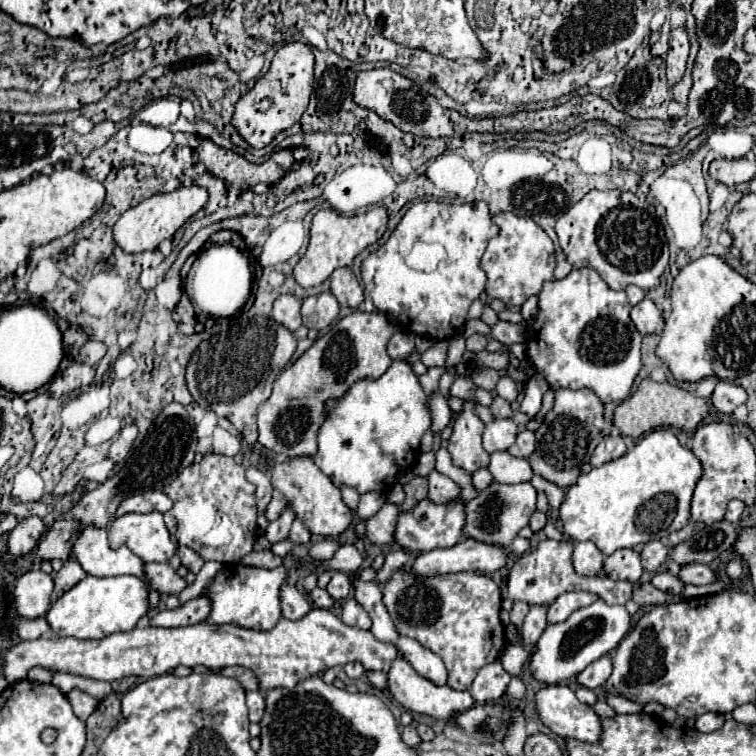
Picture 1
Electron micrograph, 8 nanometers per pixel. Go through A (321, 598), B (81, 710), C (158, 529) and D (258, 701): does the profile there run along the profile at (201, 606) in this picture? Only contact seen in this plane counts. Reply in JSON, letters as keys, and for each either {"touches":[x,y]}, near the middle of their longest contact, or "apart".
{"A":"apart","B":"apart","C":"apart","D":"apart"}

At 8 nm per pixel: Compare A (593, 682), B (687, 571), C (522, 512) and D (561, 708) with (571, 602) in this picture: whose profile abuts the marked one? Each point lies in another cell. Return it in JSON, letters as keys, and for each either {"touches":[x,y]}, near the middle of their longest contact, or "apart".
{"A":"apart","B":"apart","C":"apart","D":"apart"}

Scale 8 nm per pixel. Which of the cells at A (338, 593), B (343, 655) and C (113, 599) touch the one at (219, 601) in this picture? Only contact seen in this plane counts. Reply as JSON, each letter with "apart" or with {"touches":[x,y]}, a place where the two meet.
{"A":"apart","B":{"touches":[244,626]},"C":"apart"}

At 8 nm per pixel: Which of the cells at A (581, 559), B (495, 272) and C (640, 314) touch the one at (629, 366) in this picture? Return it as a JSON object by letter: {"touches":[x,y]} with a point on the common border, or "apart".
{"A":"apart","B":{"touches":[543,285]},"C":{"touches":[634,323]}}

